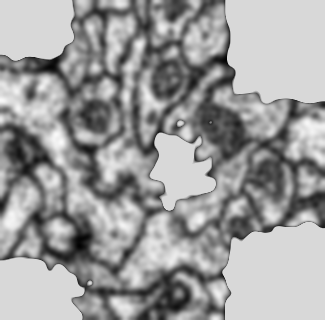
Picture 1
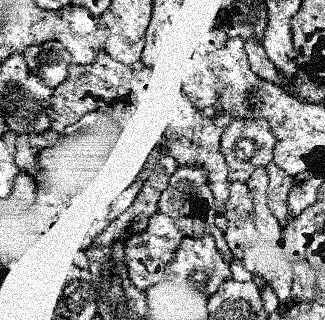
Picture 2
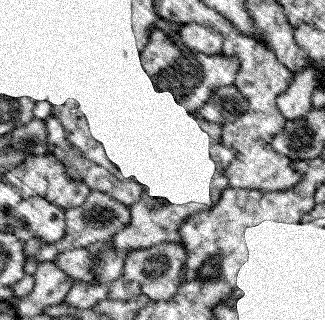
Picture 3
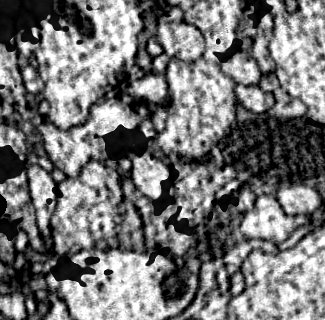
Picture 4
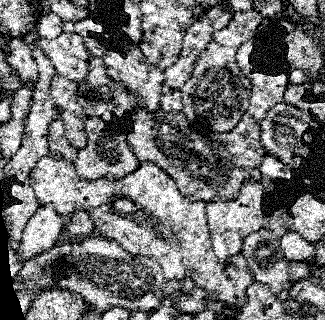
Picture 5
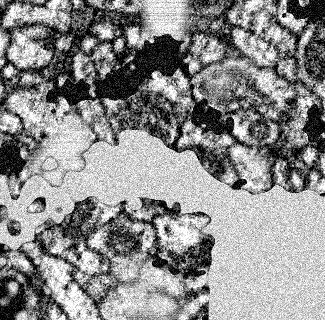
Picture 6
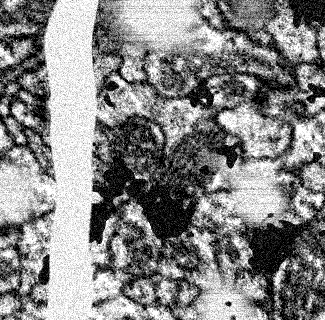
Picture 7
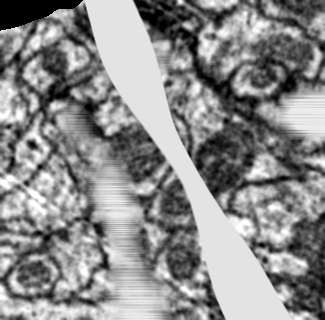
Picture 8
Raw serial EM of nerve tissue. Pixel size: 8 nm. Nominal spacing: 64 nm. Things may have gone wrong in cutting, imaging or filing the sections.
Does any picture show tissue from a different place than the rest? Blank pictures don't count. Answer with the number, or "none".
4

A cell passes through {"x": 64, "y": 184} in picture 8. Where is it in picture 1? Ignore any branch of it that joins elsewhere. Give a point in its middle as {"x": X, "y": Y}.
{"x": 206, "y": 38}

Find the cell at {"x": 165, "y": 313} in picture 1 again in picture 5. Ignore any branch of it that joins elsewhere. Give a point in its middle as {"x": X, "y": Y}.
{"x": 261, "y": 248}

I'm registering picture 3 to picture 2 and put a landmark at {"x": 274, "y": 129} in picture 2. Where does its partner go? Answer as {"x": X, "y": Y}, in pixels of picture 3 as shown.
{"x": 179, "y": 296}

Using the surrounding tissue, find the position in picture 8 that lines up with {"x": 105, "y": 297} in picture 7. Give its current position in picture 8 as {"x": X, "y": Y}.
{"x": 101, "y": 299}

